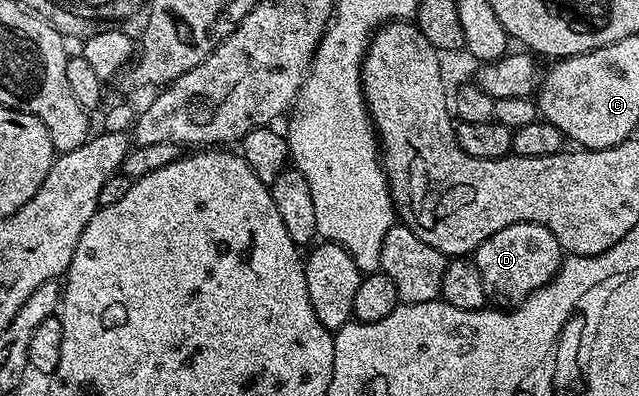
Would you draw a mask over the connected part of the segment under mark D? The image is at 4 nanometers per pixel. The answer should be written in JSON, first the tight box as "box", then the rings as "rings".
{"box":[472,224,564,310],"rings":[[[513,224],[492,234],[492,238],[485,240],[473,252],[472,258],[480,270],[480,278],[484,278],[487,297],[499,309],[510,310],[523,304],[536,290],[554,279],[564,253],[552,230],[539,224]]]}

